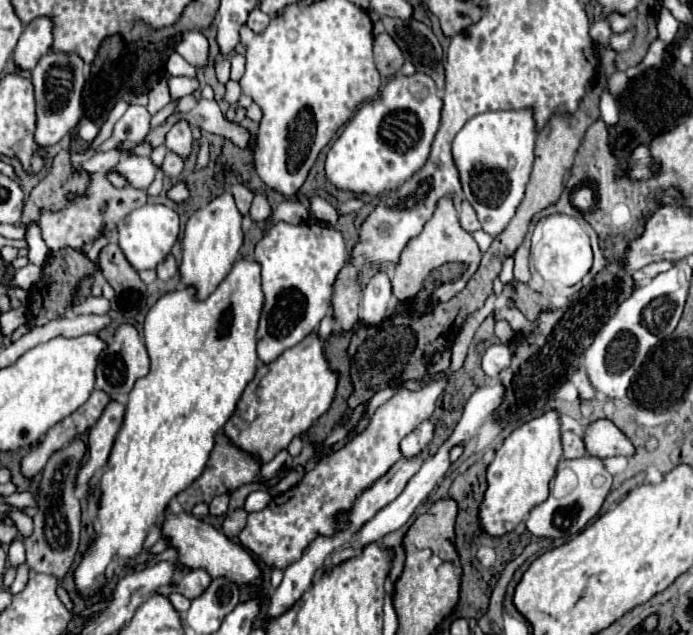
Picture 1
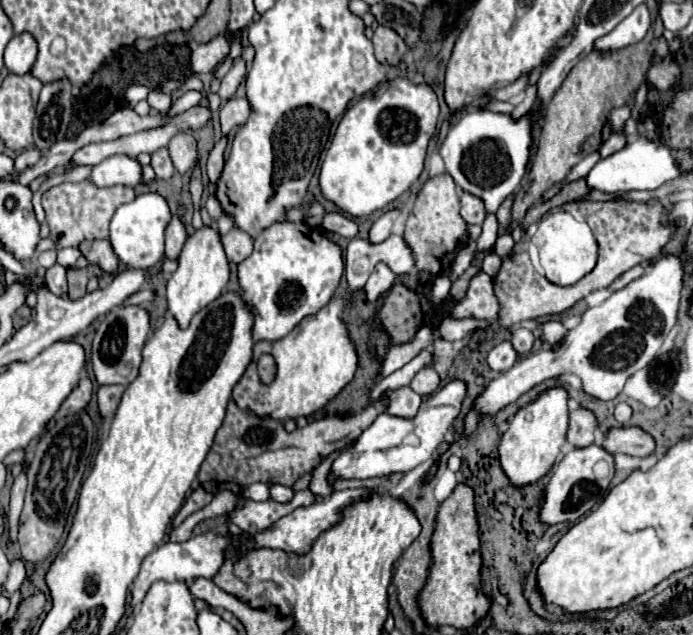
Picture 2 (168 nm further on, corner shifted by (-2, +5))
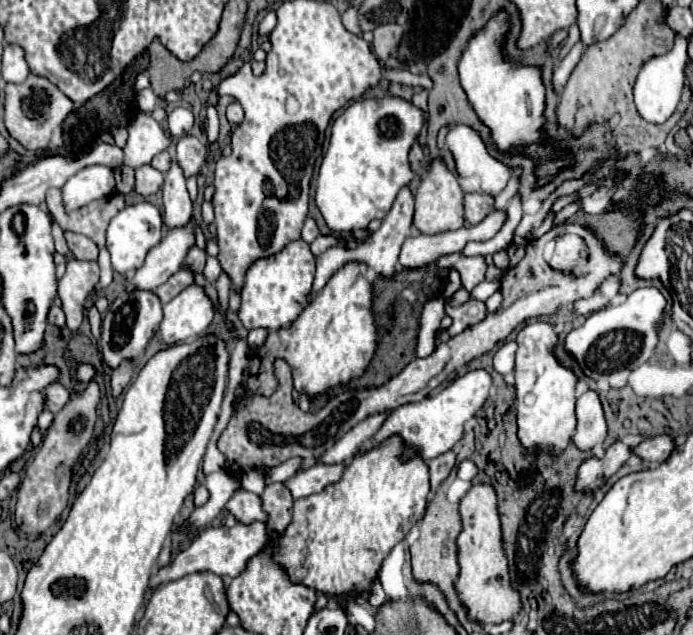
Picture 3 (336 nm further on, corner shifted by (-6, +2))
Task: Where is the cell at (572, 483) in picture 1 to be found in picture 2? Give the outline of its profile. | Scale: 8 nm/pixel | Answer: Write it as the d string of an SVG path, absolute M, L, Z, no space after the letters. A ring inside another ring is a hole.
M590 445L588 449L574 449L566 453L562 461L558 461L552 473L548 475L538 519L546 525L566 523L568 527L572 527L604 499L612 477L614 477L614 459L600 445Z

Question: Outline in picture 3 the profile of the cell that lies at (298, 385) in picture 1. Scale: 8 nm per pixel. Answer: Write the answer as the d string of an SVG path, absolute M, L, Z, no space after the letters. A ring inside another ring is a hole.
M358 260L346 262L338 272L334 272L326 286L288 328L270 332L266 344L250 354L244 386L254 394L270 396L278 388L274 378L274 362L278 358L288 362L294 376L294 388L298 392L308 392L310 396L362 376L376 350L372 282L366 278L366 272L368 266Z

